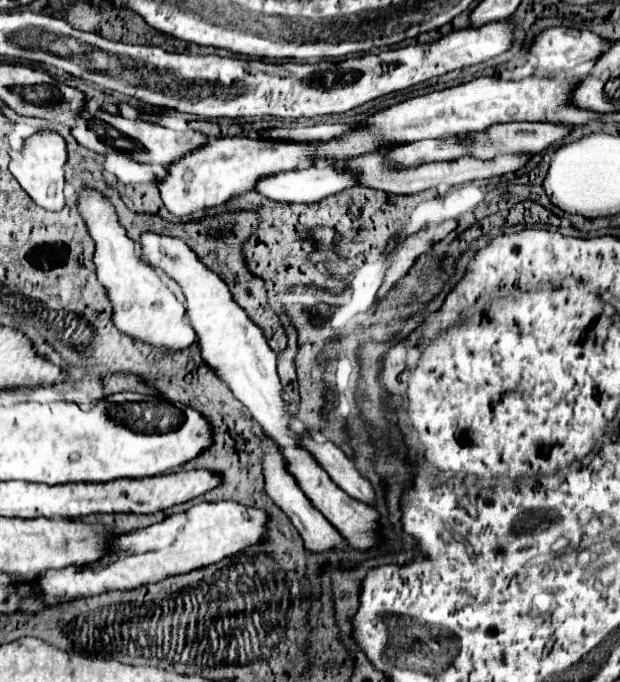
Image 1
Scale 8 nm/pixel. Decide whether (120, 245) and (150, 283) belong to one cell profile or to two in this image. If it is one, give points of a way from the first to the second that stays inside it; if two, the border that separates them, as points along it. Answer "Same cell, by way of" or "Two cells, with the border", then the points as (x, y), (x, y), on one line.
Same cell, by way of (131, 269)

